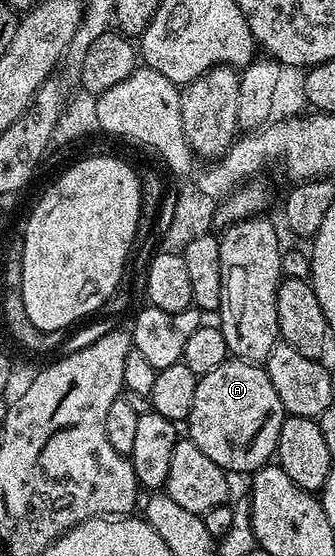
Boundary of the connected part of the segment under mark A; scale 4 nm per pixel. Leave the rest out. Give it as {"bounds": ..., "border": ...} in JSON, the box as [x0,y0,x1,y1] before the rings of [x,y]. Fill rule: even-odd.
{"bounds":[186,358,285,474],"border":[[[229,358],[218,370],[210,370],[210,374],[197,379],[194,402],[186,421],[186,436],[225,473],[251,474],[276,456],[285,415],[265,369],[247,360]]]}

